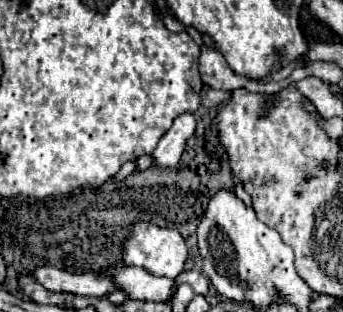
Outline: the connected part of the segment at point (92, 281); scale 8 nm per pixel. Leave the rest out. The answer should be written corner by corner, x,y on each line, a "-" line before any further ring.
38,266
34,278
50,292
70,292
78,296
106,296
114,292
112,280
104,280
94,272
66,272
58,266

